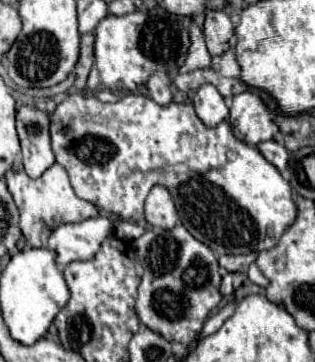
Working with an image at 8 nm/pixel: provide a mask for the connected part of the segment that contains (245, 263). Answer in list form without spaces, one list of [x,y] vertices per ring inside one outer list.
[[[243,254],[243,256],[221,256],[219,266],[227,272],[247,272],[249,264],[257,258],[257,254]]]

